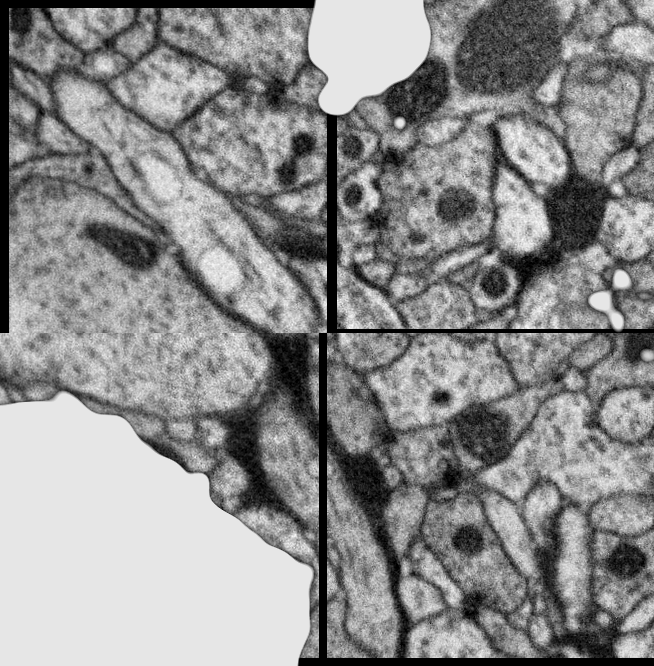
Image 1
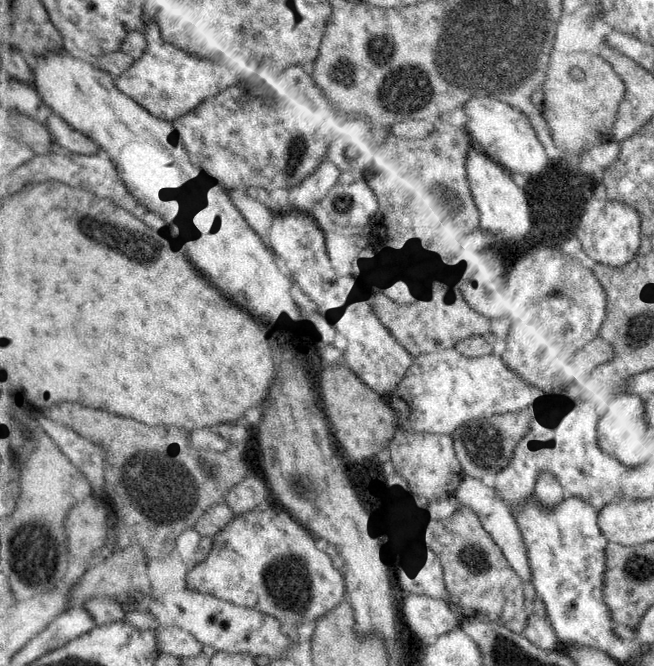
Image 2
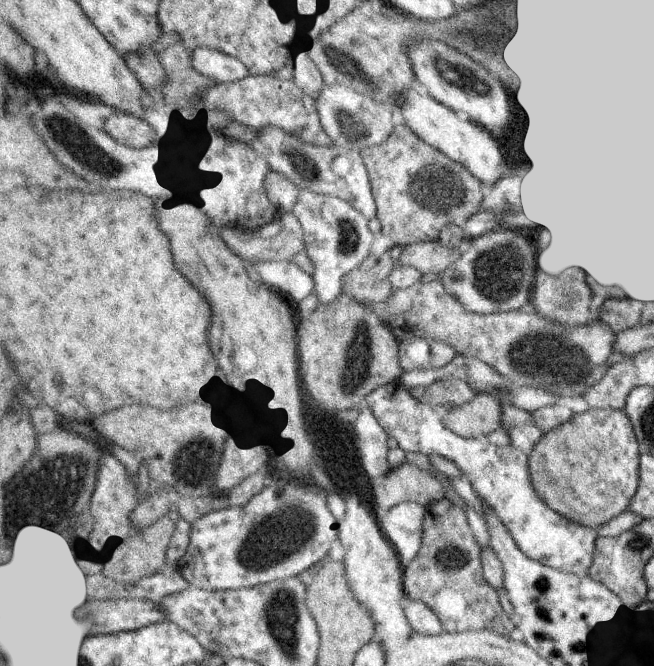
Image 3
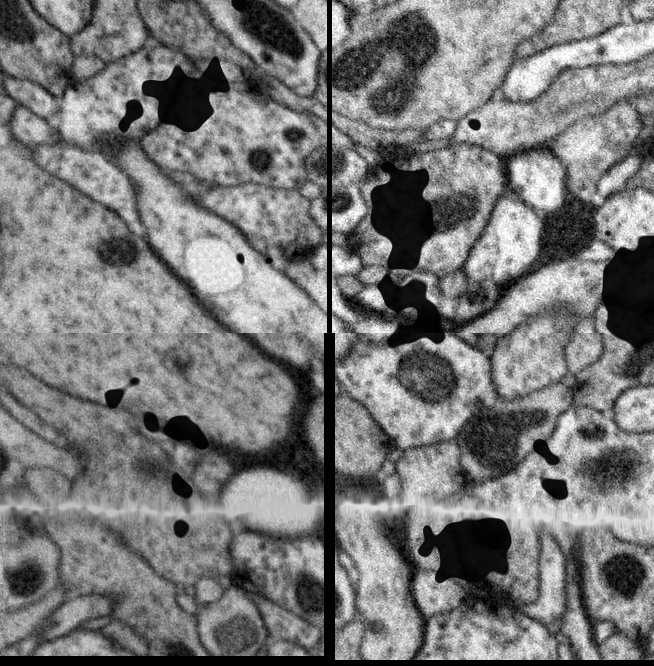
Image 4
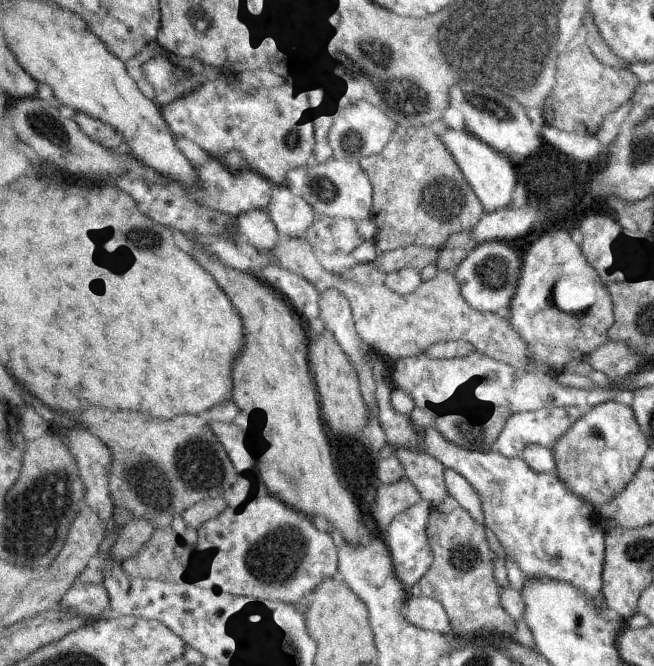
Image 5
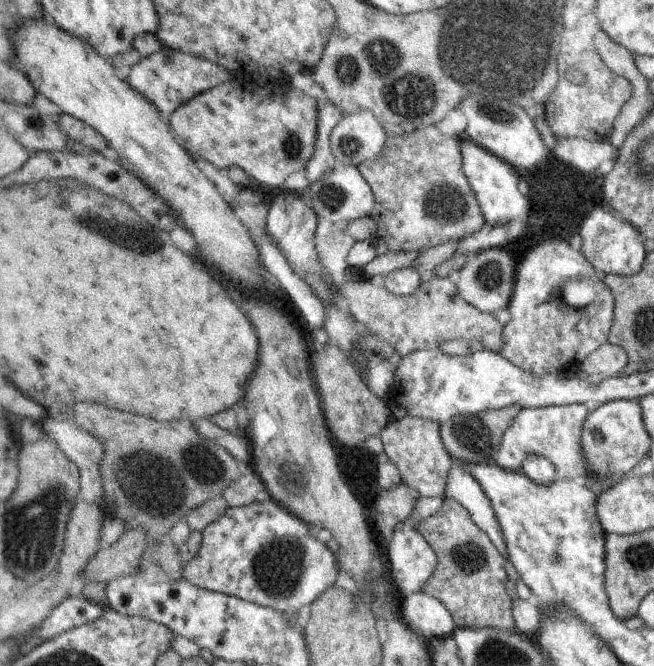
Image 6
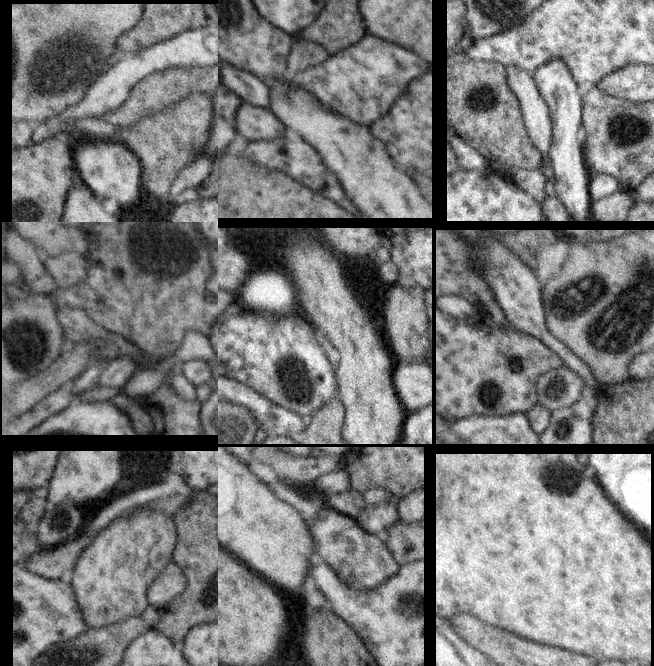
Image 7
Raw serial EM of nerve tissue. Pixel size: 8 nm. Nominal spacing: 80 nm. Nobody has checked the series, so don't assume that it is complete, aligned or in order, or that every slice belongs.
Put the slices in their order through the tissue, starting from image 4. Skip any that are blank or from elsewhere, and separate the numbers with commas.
4, 7, 1, 2, 6, 5, 3

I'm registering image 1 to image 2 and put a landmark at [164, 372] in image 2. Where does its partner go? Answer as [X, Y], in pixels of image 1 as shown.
[149, 358]

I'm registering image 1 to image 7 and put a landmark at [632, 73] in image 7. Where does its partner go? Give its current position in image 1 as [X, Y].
[620, 509]

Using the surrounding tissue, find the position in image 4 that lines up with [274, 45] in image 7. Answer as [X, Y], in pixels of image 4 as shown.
[53, 50]

